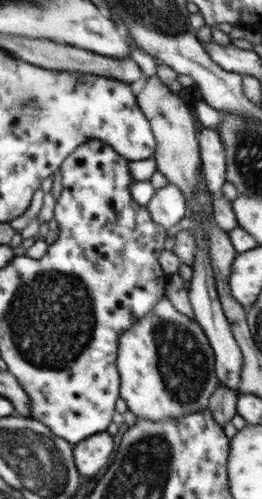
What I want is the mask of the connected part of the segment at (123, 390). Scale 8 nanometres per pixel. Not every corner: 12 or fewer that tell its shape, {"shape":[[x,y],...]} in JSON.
{"shape":[[163,294],[119,336],[137,418],[201,411],[220,383],[197,320]]}

